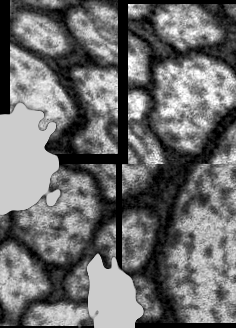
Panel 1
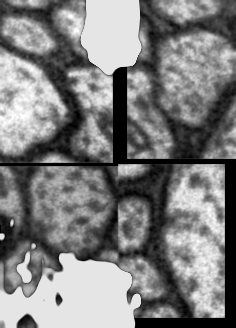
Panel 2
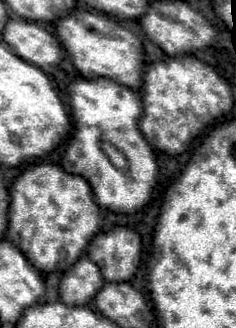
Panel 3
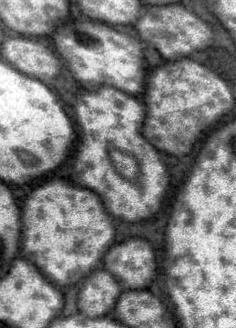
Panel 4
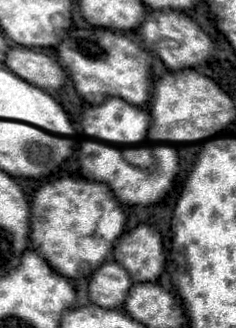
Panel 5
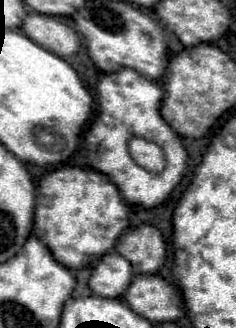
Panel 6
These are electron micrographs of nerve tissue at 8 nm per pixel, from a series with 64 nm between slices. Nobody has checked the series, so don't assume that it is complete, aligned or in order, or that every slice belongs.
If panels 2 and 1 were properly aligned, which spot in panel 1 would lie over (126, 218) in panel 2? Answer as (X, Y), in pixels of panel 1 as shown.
(127, 239)

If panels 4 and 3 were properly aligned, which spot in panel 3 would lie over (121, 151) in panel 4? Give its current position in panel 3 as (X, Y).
(114, 145)

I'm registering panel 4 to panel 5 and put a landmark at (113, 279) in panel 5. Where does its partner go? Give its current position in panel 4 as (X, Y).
(103, 289)

